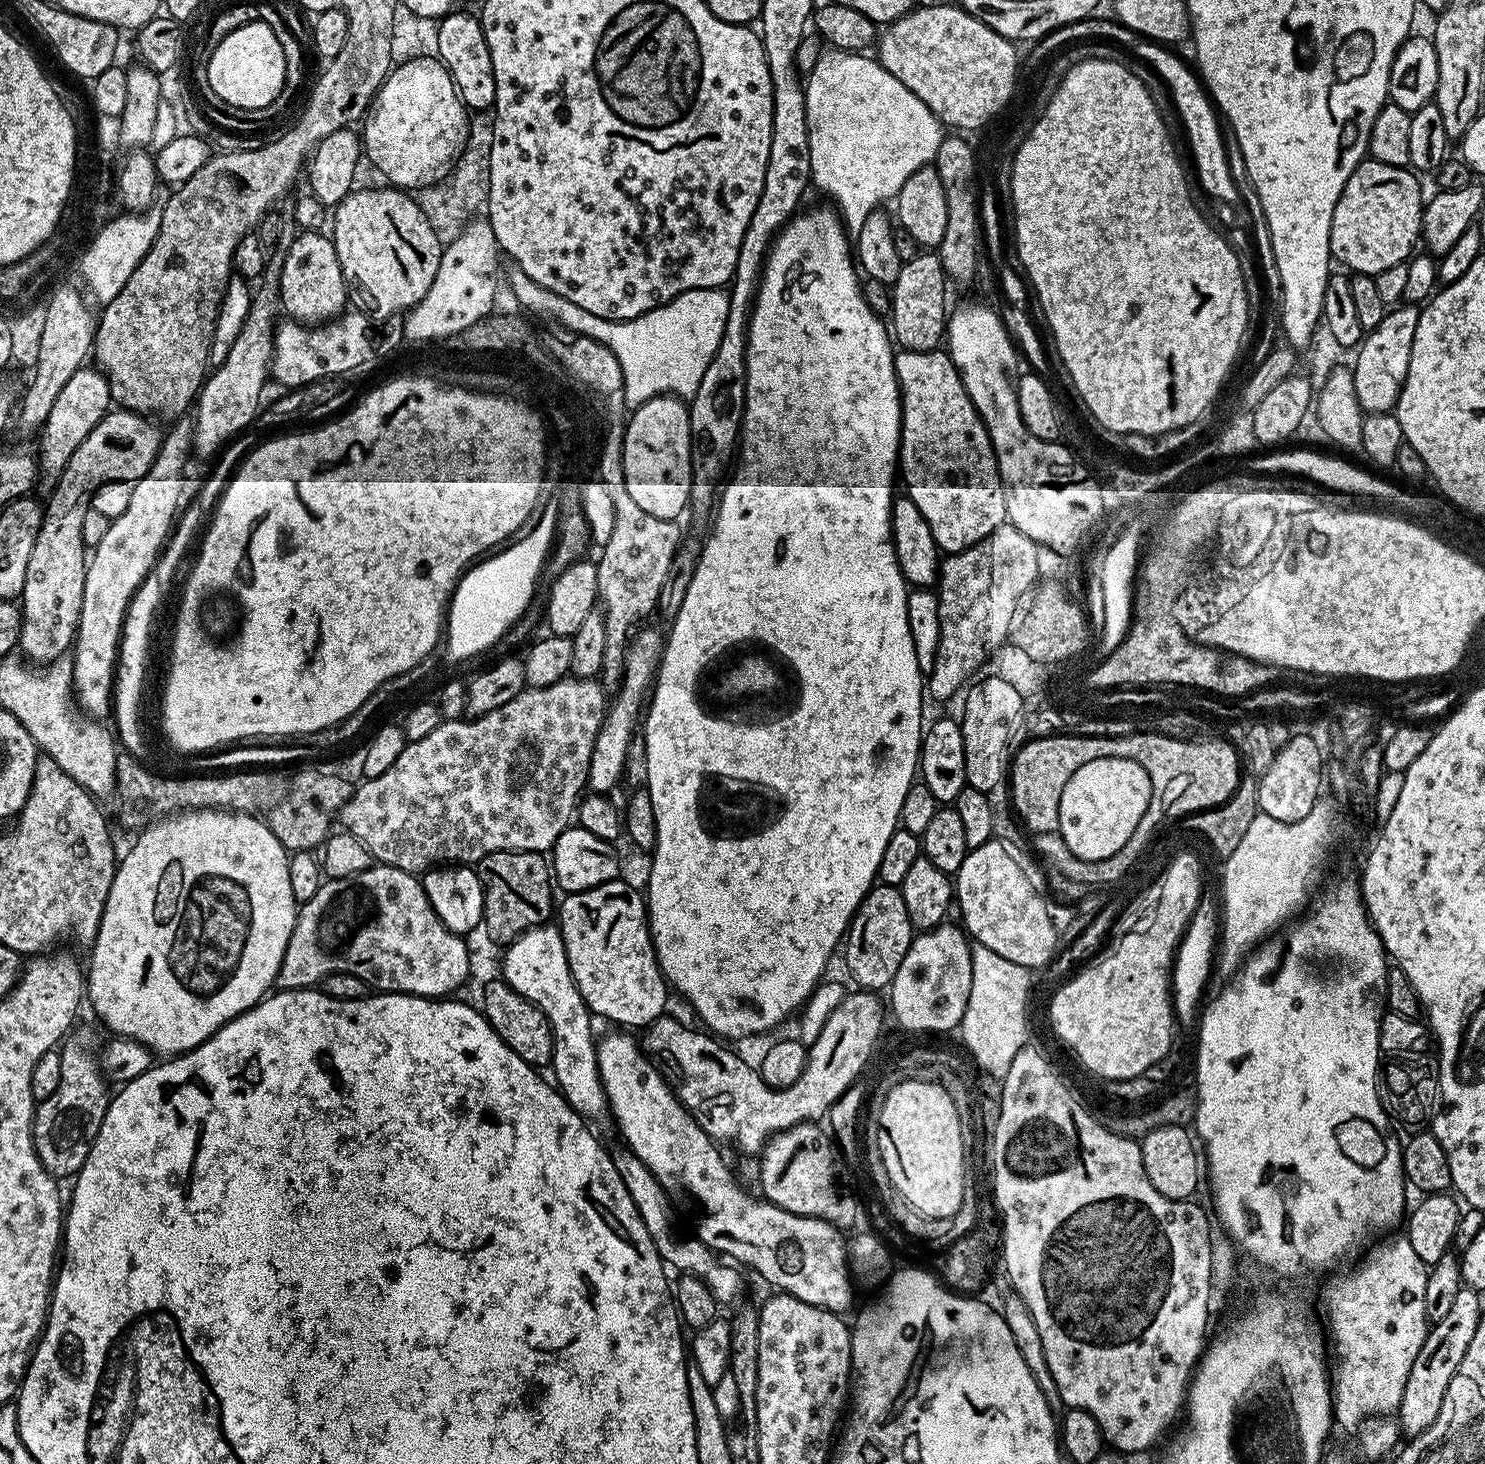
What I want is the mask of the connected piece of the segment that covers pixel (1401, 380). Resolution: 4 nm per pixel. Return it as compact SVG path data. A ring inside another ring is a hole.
M1415 303L1393 307L1385 311L1382 322L1378 322L1378 326L1374 326L1374 330L1360 341L1352 372L1357 400L1365 413L1392 412L1395 409L1408 377L1414 330L1418 326L1419 317L1420 308Z

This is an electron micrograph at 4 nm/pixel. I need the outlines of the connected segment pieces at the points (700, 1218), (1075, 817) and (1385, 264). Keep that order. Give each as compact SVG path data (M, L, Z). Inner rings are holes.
M608 1036L597 1043L596 1057L600 1081L604 1093L608 1095L608 1107L611 1115L616 1115L616 1124L628 1143L625 1145L656 1175L658 1182L677 1205L685 1204L696 1215L696 1237L706 1242L706 1246L713 1252L725 1257L733 1256L728 1258L745 1269L753 1268L762 1279L773 1284L773 1289L789 1292L804 1304L827 1308L837 1314L847 1313L847 1308L852 1304L854 1277L848 1267L845 1233L830 1222L787 1212L763 1198L756 1201L750 1193L743 1192L739 1182L732 1177L727 1162L720 1157L720 1152L716 1149L719 1147L712 1137L692 1121L691 1114L680 1103L680 1097L673 1092L672 1085L648 1059L637 1041L635 1044L628 1036Z
M1094 758L1094 762L1086 762L1086 766L1074 770L1074 778L1070 778L1070 782L1066 782L1062 790L1062 798L1058 806L1060 837L1078 858L1083 860L1110 858L1122 850L1136 828L1145 823L1145 814L1151 802L1151 794L1151 780L1138 762L1130 758Z
M1371 158L1361 160L1334 206L1334 218L1330 222L1332 260L1345 264L1349 273L1362 276L1377 276L1382 270L1390 270L1390 266L1405 263L1417 251L1424 227L1426 195L1420 189L1419 179L1421 177L1408 166L1387 164Z

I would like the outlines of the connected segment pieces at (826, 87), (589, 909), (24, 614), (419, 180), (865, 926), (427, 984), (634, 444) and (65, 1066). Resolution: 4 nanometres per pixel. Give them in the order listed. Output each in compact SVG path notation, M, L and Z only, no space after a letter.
M821 51L814 70L807 73L804 101L810 134L811 183L815 187L817 184L833 200L831 203L838 209L849 233L859 232L862 222L887 200L888 203L895 201L902 186L906 186L906 178L910 178L914 170L929 167L938 154L942 139L940 121L914 90L906 90L890 70L880 65L879 59L872 57L871 60L868 54Z
M617 878L585 892L565 895L563 899L558 904L558 927L576 988L593 1017L605 1016L616 1024L643 1029L665 1015L664 1007L670 988L664 975L660 973L659 962L656 961L652 934L648 931L646 900L641 889L639 892L638 889L631 888L624 878Z
M109 411L98 426L86 434L82 446L70 454L66 470L62 470L60 477L51 485L48 504L46 500L43 505L42 526L38 530L38 538L34 538L30 562L26 562L24 589L18 597L21 619L18 652L29 665L53 664L73 647L80 628L88 569L86 545L82 542L82 518L86 518L92 496L102 485L123 480L135 482L150 470L162 439L161 429L152 424L155 423L139 412Z
M437 57L402 60L385 78L384 85L374 97L374 107L363 121L362 152L367 160L378 166L378 170L382 170L382 174L386 174L389 185L401 190L429 188L430 185L446 179L460 155L464 153L468 141L469 119L469 109L460 100L452 75Z
M883 882L873 886L865 894L860 909L848 925L846 939L842 944L848 972L860 983L857 985L864 990L887 989L894 974L898 974L898 966L902 966L902 958L906 958L906 950L912 945L913 935L914 929L906 914L906 902L899 887L895 883Z
M376 864L346 879L321 883L313 898L299 907L275 987L280 990L312 988L326 977L339 974L357 976L381 993L406 992L410 996L444 998L455 993L452 991L467 978L472 956L466 940L450 931L435 914L424 885L415 873Z
M671 394L655 396L645 404L639 405L628 420L628 428L623 429L624 437L624 485L630 490L634 502L654 514L654 518L663 520L681 519L680 515L688 508L690 486L692 485L692 443L690 442L690 422L688 421L688 404L683 399Z
M81 1026L75 1027L61 1043L61 1081L50 1098L39 1101L32 1121L35 1152L43 1168L57 1180L73 1177L85 1164L110 1099L96 1053L100 1041L94 1029Z

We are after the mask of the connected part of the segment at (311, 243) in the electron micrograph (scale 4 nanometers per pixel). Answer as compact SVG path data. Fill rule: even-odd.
M301 231L291 241L292 260L280 260L280 303L296 322L327 322L345 311L350 285L344 279L338 254L323 231Z

